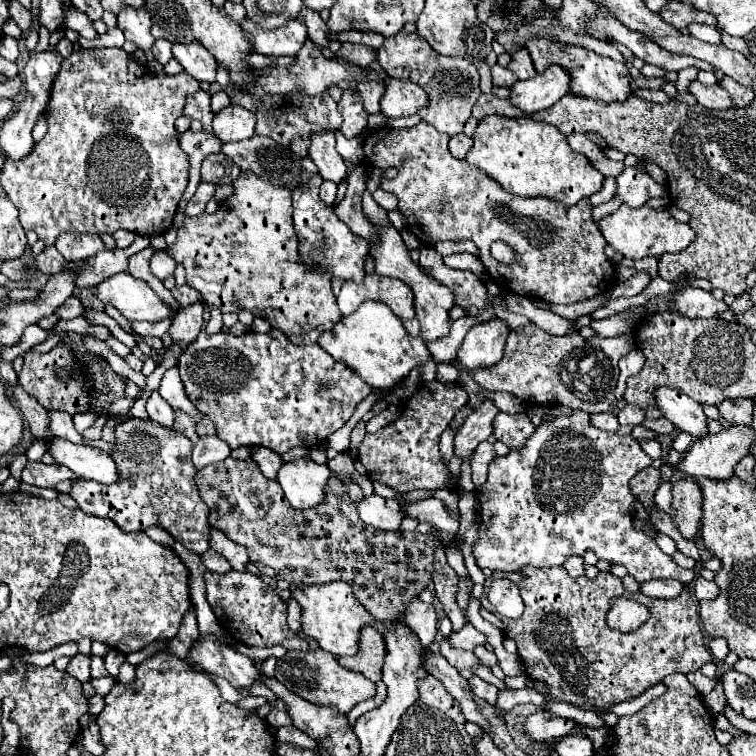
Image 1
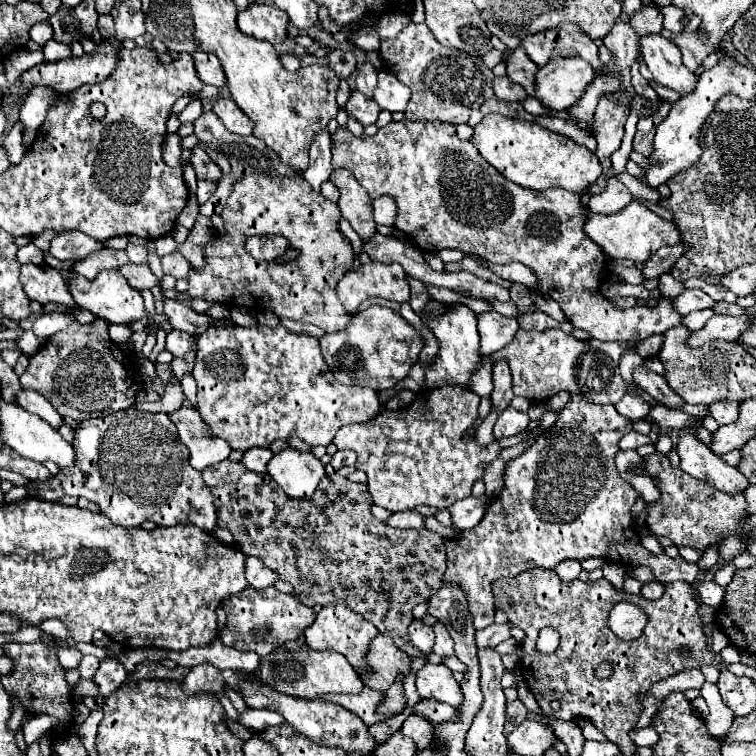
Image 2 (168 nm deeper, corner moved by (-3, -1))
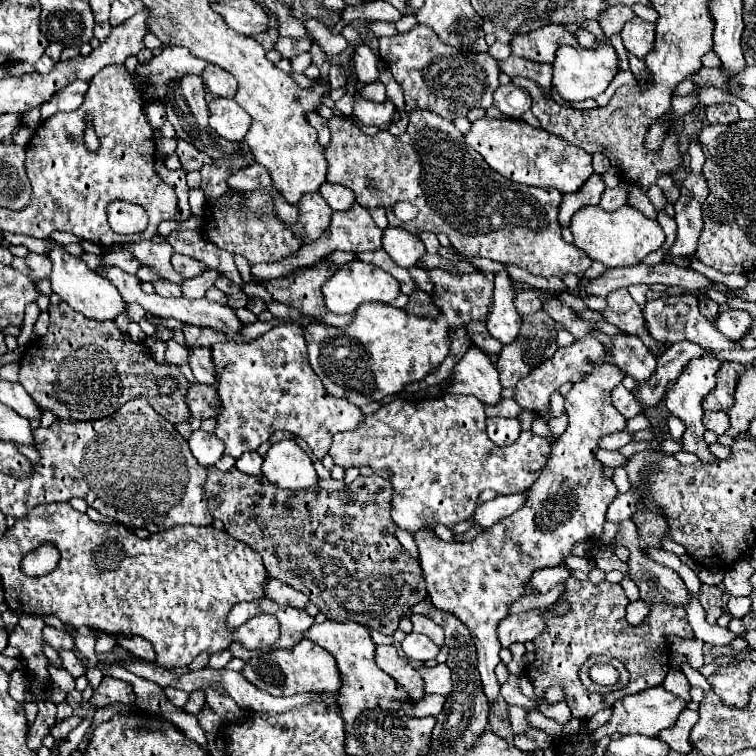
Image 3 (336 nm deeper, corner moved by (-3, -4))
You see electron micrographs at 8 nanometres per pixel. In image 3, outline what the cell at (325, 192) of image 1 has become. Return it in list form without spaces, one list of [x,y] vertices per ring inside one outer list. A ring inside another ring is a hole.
[[[325,183],[319,191],[323,195],[323,199],[329,203],[329,207],[333,211],[345,211],[351,209],[351,205],[355,203],[355,193],[345,187],[345,185],[335,185],[335,183]]]

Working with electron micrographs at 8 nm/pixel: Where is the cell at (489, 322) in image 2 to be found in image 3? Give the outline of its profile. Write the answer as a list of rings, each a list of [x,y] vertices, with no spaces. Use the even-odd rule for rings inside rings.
[[[497,273],[495,275],[493,311],[489,315],[487,329],[503,345],[515,341],[519,327],[521,327],[521,315],[515,309],[517,293],[521,293],[521,289],[513,287],[513,279],[509,277],[509,273]]]

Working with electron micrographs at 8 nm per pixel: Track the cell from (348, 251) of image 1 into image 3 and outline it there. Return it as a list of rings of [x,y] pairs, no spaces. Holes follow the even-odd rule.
[[[309,111],[307,113],[307,123],[311,125],[311,127],[315,127],[317,129],[317,133],[319,133],[319,143],[325,147],[325,145],[329,145],[329,139],[331,139],[331,135],[329,135],[329,127],[327,127],[327,121],[319,115],[319,113],[315,113],[315,111]]]

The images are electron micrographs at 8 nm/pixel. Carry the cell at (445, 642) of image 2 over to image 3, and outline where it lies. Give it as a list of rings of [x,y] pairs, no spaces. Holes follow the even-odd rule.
[[[409,615],[409,619],[411,619],[411,623],[413,623],[413,631],[415,633],[423,633],[423,635],[427,635],[429,639],[433,639],[439,647],[443,647],[443,629],[435,623],[435,621],[431,621],[429,617],[425,617],[425,615]]]

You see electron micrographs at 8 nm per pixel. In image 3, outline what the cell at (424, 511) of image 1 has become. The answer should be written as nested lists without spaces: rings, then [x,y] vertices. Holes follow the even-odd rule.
[[[525,493],[499,495],[499,497],[479,505],[477,511],[473,513],[473,519],[477,521],[479,527],[493,527],[495,521],[501,521],[501,519],[509,517],[511,513],[515,513],[517,509],[521,509],[521,505],[525,505],[525,501],[527,501]]]

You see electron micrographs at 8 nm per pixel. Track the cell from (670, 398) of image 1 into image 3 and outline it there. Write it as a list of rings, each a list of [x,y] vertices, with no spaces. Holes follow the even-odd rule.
[[[623,333],[623,335],[611,337],[611,343],[613,343],[613,349],[609,357],[623,373],[635,377],[639,383],[647,381],[653,375],[657,361],[639,337]]]

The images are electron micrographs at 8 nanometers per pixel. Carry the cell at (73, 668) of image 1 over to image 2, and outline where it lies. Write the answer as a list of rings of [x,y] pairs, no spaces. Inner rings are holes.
[[[59,648],[57,658],[65,670],[73,670],[73,668],[77,668],[77,662],[81,662],[83,654],[75,648]]]

